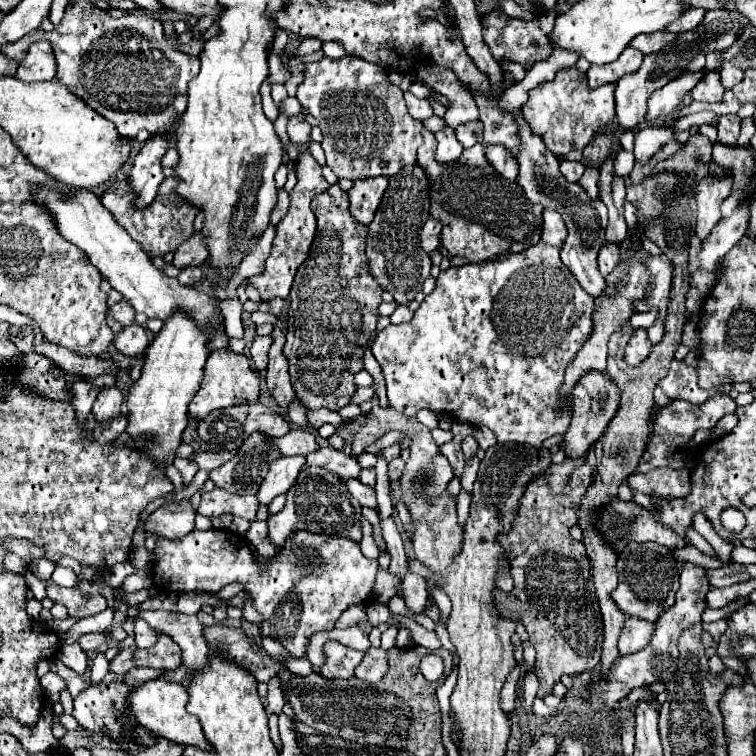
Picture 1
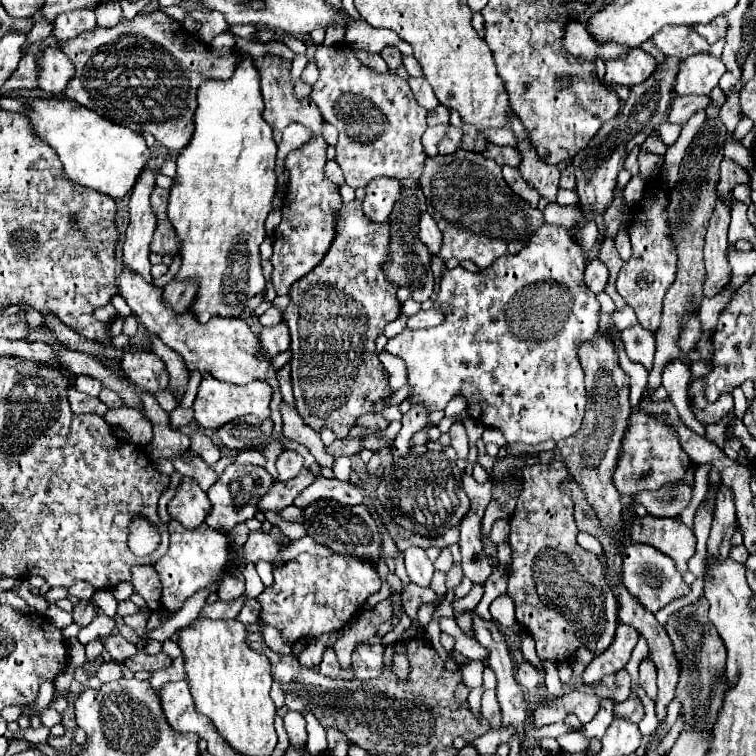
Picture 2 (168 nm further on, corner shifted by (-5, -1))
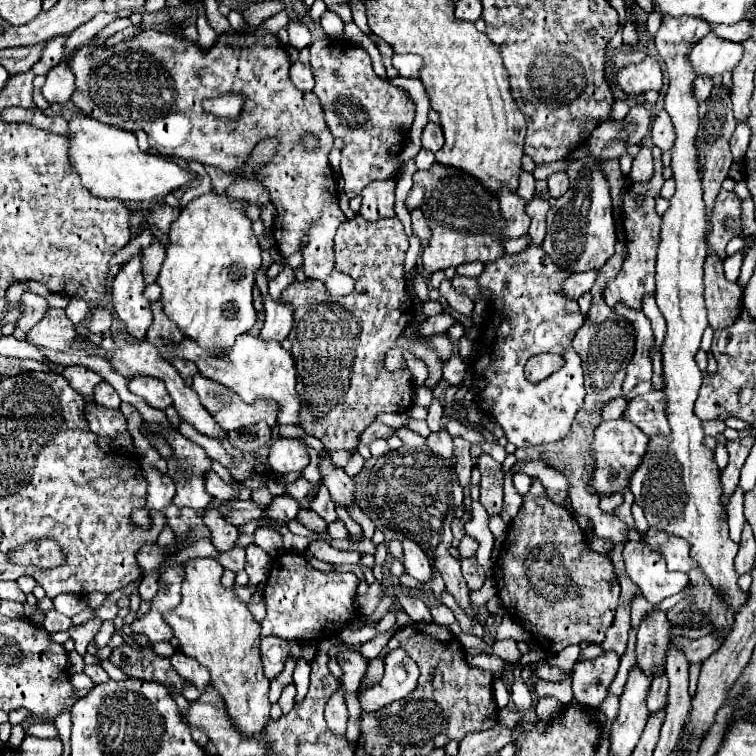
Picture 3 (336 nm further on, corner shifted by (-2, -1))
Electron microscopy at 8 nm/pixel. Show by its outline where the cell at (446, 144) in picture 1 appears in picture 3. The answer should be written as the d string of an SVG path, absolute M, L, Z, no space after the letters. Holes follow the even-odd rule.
M428 122L424 132L422 132L422 148L430 150L430 152L438 152L444 146L444 132L438 124Z

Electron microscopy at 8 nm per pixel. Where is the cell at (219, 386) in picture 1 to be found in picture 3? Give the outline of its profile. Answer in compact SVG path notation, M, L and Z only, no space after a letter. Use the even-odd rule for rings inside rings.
M196 374L192 388L222 430L238 430L260 420L264 420L268 426L276 424L278 406L270 398L258 398L254 404L246 404L232 390L204 378L202 374Z

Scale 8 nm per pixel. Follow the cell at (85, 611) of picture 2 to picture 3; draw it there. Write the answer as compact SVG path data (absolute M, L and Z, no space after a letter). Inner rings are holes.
M88 620L78 626L70 626L70 638L76 642L76 652L84 656L87 652L88 642L94 638L94 634L100 630L100 620Z

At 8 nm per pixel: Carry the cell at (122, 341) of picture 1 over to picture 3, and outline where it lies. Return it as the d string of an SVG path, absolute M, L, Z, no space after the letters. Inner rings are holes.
M132 376L128 378L128 390L140 398L144 398L150 406L164 410L166 406L172 404L172 398L158 378L152 376Z

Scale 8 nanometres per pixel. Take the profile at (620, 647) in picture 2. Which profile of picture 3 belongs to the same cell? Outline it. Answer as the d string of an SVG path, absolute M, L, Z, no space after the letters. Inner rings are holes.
M604 652L592 660L578 662L572 670L574 698L584 706L600 706L618 666L620 656L616 652Z

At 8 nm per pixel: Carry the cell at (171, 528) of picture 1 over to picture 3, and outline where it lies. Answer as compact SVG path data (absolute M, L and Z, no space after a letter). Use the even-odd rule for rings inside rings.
M158 424L146 426L156 434L164 434L174 448L174 456L172 460L168 460L168 474L176 482L176 494L172 502L180 508L188 506L194 510L204 510L204 506L208 506L212 496L206 492L202 476L210 470L212 460L198 444L184 438L178 430L174 432Z

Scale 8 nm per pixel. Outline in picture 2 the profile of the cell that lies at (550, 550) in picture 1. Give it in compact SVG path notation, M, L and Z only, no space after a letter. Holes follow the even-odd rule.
M561 460L533 464L523 468L523 492L509 520L511 534L511 570L507 596L515 602L517 622L531 632L541 660L565 662L581 644L601 654L615 638L617 600L605 580L605 568L599 556L577 544L577 526L573 520L573 502L559 490L561 480L569 476Z

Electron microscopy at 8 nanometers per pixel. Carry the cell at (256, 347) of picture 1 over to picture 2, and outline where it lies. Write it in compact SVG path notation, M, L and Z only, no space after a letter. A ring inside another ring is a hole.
M279 322L273 328L263 328L259 338L261 338L261 346L265 348L263 356L267 356L267 358L273 358L273 356L289 350L289 328L285 322Z

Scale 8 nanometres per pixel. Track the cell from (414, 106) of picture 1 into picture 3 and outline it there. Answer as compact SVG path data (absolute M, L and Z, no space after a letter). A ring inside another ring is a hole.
M394 56L392 66L398 70L400 76L420 78L420 70L424 66L424 60L420 60L418 56Z

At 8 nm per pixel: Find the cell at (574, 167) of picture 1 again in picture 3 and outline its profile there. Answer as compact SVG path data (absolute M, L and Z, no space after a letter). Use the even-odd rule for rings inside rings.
M566 172L552 174L548 178L548 188L550 188L550 196L552 198L560 198L568 190L568 176L566 176Z

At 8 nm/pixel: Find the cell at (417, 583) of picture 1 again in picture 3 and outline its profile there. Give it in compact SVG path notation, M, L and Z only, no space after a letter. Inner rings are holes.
M406 538L404 542L404 568L406 572L416 578L418 582L428 582L432 578L432 564L428 560L428 556L424 554L424 550L412 542L410 538Z

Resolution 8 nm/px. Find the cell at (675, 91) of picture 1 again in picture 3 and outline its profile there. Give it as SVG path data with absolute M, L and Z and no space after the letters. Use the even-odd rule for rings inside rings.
M716 34L704 36L690 52L692 68L698 76L716 76L724 72L732 72L740 62L742 46L736 42L724 42L716 38Z

